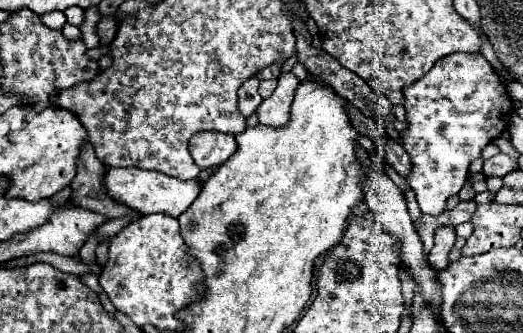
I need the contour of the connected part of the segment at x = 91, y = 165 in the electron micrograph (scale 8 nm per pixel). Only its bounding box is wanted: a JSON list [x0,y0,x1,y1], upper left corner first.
[70,141,136,219]

